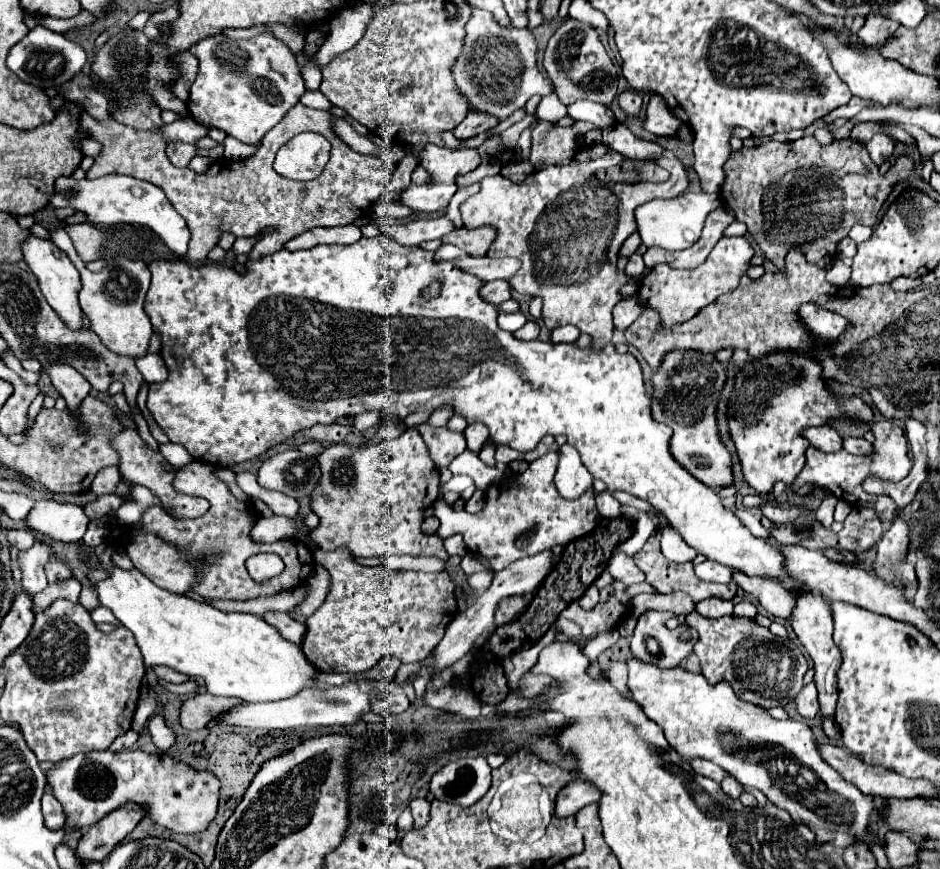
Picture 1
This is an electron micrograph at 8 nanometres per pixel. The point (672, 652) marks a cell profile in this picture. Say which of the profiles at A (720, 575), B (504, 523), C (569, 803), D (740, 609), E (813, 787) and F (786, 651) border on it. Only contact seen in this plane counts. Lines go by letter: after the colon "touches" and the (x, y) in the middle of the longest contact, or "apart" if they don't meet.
A: apart
B: apart
C: apart
D: apart
E: touches (654, 663)
F: touches (695, 633)

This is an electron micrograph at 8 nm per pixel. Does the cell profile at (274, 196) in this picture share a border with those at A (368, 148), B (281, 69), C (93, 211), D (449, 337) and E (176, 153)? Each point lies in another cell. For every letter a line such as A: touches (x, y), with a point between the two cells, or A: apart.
A: touches (348, 144)
B: touches (279, 120)
C: touches (164, 194)
D: touches (266, 256)
E: touches (170, 159)

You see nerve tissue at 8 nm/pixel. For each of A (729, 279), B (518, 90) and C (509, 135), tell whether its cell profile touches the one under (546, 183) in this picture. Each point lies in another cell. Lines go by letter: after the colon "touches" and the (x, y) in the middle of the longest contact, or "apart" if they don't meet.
A: touches (645, 276)
B: apart
C: apart

